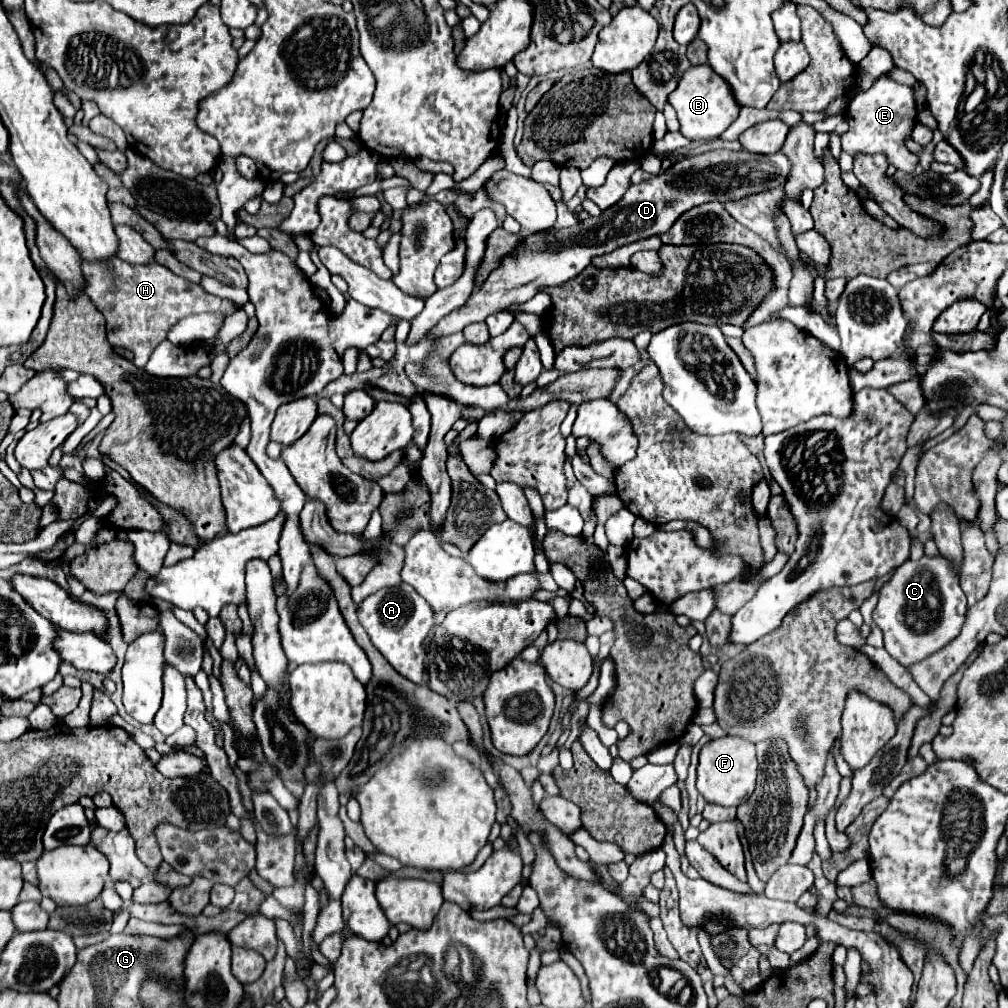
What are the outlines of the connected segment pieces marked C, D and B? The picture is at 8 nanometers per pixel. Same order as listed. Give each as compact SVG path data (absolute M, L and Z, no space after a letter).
M922 555L922 559L908 559L900 565L890 581L878 591L878 605L874 609L874 623L884 633L886 651L902 665L910 667L924 661L948 641L952 641L964 623L966 597L956 589L956 573L944 555Z
M710 151L696 157L682 157L674 161L666 171L652 175L650 179L630 185L624 197L602 211L600 217L588 217L568 229L548 229L538 233L528 233L524 239L508 253L500 267L494 269L488 279L470 295L464 307L446 315L438 325L434 325L430 337L446 337L462 331L470 323L484 321L492 313L506 311L512 305L522 305L530 301L540 289L554 287L570 281L582 273L594 257L608 255L614 249L652 237L662 235L672 227L680 213L708 203L708 201L734 201L746 197L748 193L760 193L760 189L774 189L784 185L788 177L788 159L782 153L756 155L748 151Z
M706 63L690 67L684 73L678 87L670 93L668 103L676 109L676 115L680 121L680 133L690 141L718 139L734 123L734 119L738 117L738 113L742 109L740 103L736 101L728 81Z

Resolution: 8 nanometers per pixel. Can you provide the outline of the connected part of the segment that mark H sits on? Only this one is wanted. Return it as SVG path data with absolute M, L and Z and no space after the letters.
M116 257L116 261L112 261L112 269L116 269L116 281L112 281L112 277L108 277L108 269L100 269L100 265L86 265L84 261L84 275L86 275L86 295L90 297L90 301L96 305L96 309L104 315L106 319L106 333L108 333L108 341L112 347L124 347L130 349L134 353L134 365L136 367L144 367L152 355L152 351L158 347L158 343L164 341L164 335L168 333L168 329L178 323L180 319L188 317L188 315L196 315L196 313L222 313L224 317L230 317L238 307L234 305L234 301L230 299L222 299L216 295L206 293L200 285L174 275L168 267L160 265L160 263L148 263L148 265L128 265L126 261L120 261Z

